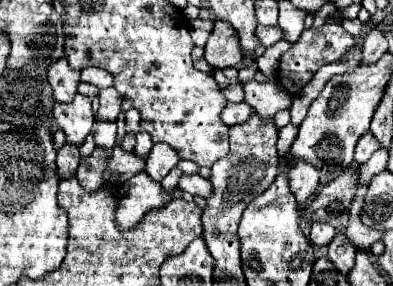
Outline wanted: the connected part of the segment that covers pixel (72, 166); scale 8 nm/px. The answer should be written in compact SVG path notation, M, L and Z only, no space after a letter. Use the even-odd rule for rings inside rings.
M63 145L57 151L57 167L59 167L59 177L65 179L67 175L73 175L77 171L79 159L81 159L81 145Z

